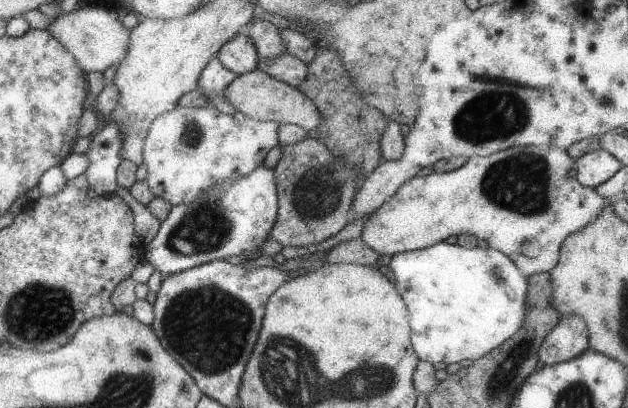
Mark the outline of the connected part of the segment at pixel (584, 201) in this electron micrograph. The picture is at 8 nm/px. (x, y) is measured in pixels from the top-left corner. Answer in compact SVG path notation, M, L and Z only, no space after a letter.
M549 145L513 146L488 156L473 156L455 170L409 179L369 215L358 238L375 253L395 255L429 247L451 235L459 237L469 233L486 241L489 248L504 253L527 277L551 271L559 260L563 241L571 232L593 221L609 201L595 188L579 185L576 179L571 179L569 170L574 166L573 157L569 157L565 149Z

